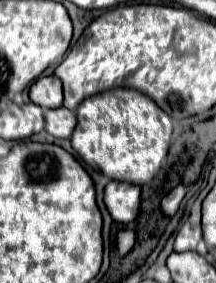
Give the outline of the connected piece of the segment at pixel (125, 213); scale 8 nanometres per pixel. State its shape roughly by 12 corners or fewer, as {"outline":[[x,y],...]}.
{"outline":[[109,182],[105,206],[115,222],[131,222],[139,212],[141,188]]}

